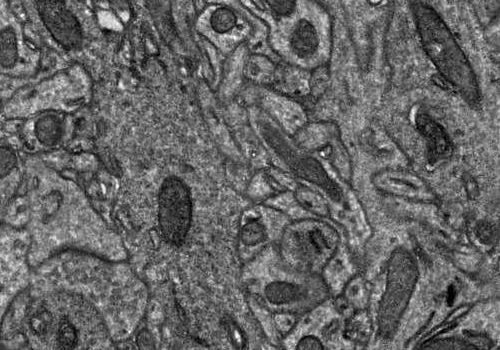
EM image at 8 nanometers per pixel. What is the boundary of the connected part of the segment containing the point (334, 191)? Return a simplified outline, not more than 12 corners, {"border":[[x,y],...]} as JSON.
{"border":[[245,106],[270,164],[319,193],[361,266],[372,235],[350,183],[322,150],[301,148],[264,109]]}

